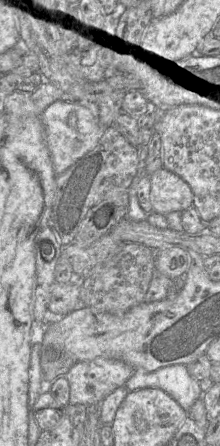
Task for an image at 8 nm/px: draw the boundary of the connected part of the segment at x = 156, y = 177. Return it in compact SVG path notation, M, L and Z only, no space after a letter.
M164 168L148 176L152 212L166 216L170 212L183 212L193 206L193 193L179 176Z

